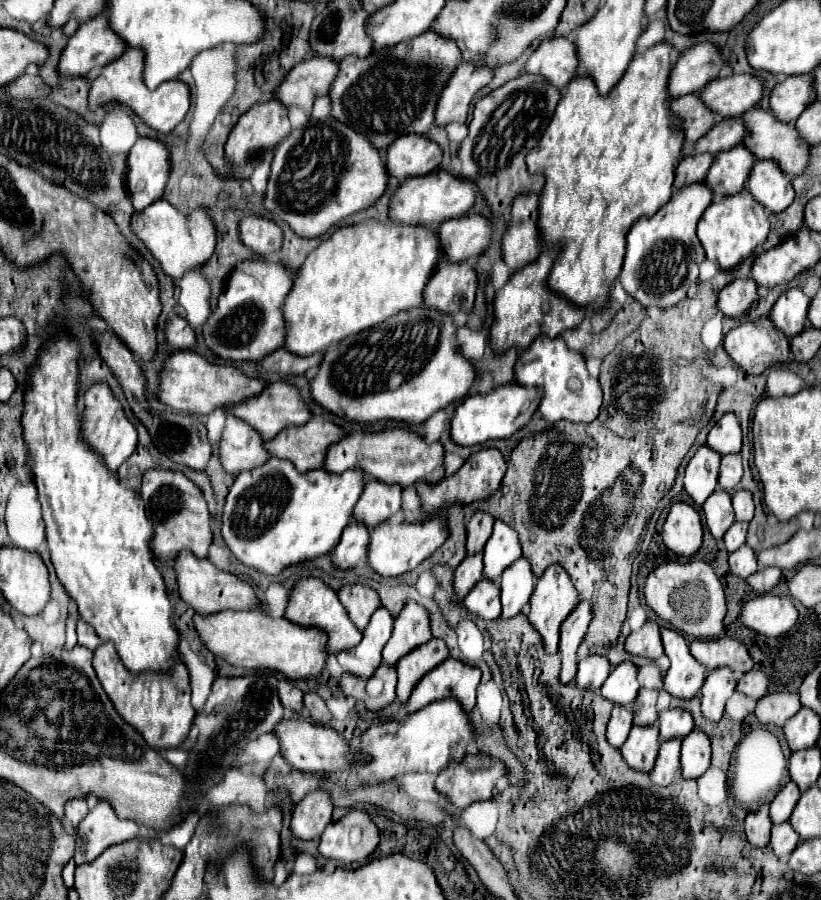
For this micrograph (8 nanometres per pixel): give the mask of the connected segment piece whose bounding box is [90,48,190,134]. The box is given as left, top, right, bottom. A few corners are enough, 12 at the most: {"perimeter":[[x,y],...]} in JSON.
{"perimeter":[[142,48],[92,80],[90,108],[120,102],[168,134],[188,114],[178,78],[146,88]]}

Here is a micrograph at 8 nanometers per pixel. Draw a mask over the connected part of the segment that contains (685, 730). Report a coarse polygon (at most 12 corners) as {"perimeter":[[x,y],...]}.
{"perimeter":[[688,710],[660,712],[660,738],[684,738],[694,730]]}

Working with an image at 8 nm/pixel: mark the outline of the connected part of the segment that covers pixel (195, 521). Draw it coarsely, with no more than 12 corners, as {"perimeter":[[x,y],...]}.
{"perimeter":[[150,470],[140,490],[160,560],[208,558],[210,512],[182,472]]}

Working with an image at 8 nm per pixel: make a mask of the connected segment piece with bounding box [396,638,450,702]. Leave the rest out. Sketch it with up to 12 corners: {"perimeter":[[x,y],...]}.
{"perimeter":[[432,638],[398,660],[402,700],[434,666],[450,656],[444,640]]}

